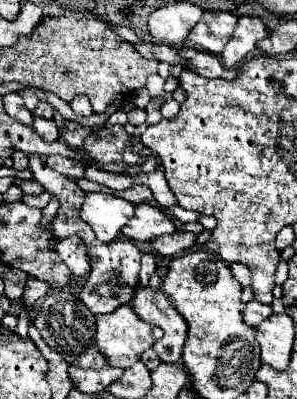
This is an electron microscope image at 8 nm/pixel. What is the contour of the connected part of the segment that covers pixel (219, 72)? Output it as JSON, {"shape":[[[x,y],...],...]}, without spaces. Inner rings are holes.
{"shape":[[[179,49],[181,57],[185,57],[193,71],[207,77],[207,79],[227,79],[227,81],[233,81],[239,77],[239,71],[237,69],[225,69],[223,63],[219,61],[217,55],[211,55],[207,51],[197,51],[197,49]]]}

